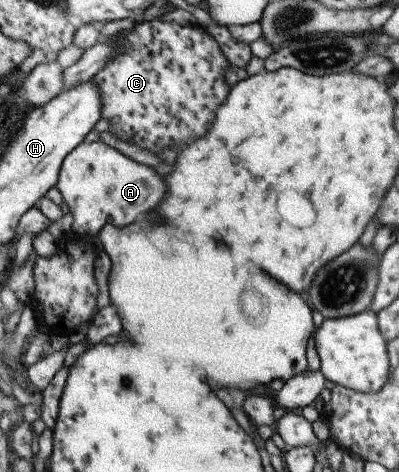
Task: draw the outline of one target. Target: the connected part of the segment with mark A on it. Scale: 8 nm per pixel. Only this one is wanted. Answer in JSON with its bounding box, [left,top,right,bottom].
[55,141,161,237]

